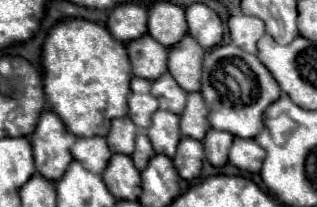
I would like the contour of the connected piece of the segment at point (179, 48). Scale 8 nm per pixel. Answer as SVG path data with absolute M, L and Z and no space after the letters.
M186 35L178 45L170 47L168 71L184 91L200 91L204 49L192 35Z

